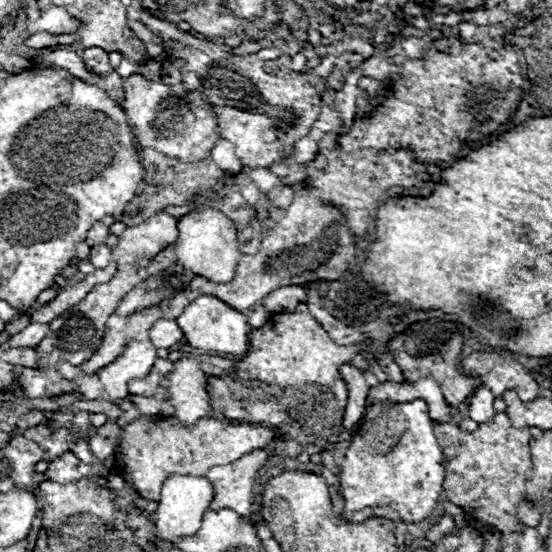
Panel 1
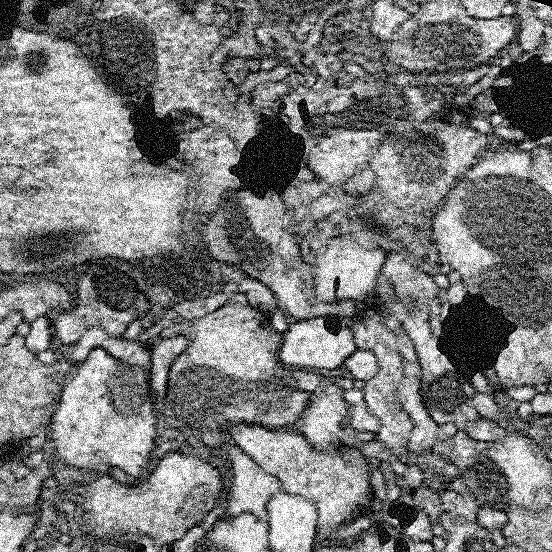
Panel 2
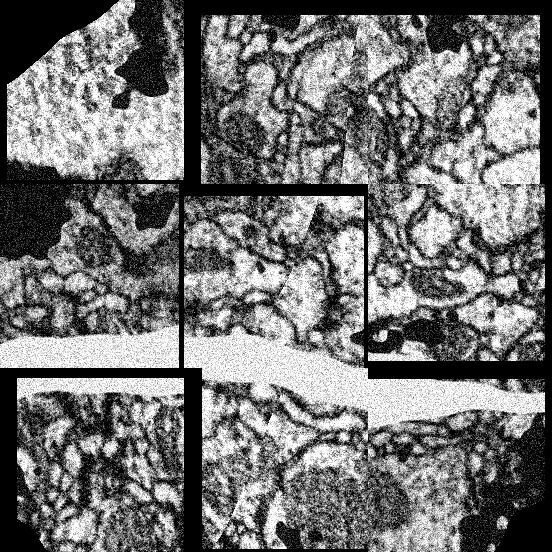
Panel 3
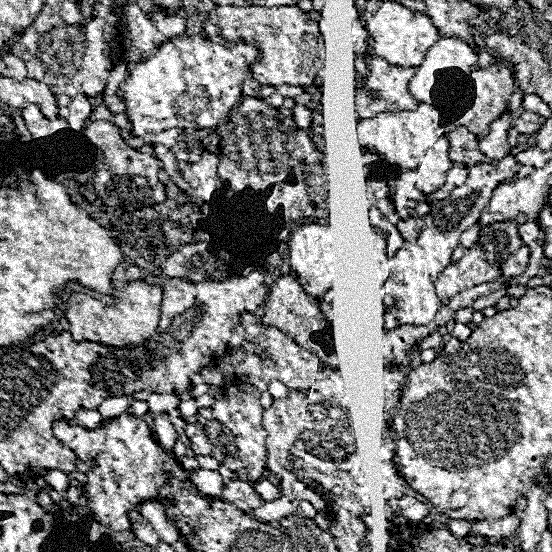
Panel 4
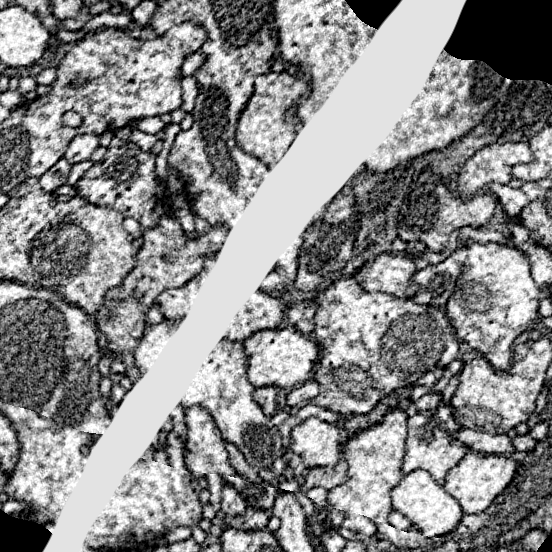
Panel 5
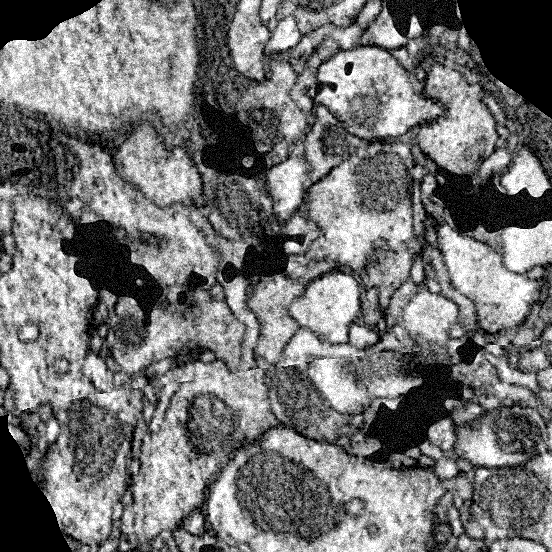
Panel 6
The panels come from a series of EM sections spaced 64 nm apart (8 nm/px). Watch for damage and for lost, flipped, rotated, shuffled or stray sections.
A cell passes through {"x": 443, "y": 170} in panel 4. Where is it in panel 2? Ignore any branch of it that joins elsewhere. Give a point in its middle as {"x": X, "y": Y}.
{"x": 325, "y": 416}

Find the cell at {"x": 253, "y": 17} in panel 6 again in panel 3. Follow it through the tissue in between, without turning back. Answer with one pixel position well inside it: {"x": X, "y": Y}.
{"x": 221, "y": 54}

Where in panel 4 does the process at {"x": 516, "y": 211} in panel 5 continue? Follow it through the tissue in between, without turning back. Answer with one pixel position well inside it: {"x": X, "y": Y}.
{"x": 80, "y": 108}

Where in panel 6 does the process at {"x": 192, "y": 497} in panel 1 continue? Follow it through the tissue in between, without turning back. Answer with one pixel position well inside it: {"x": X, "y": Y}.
{"x": 540, "y": 240}

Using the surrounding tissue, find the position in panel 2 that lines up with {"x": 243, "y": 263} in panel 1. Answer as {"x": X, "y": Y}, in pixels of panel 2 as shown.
{"x": 310, "y": 274}

